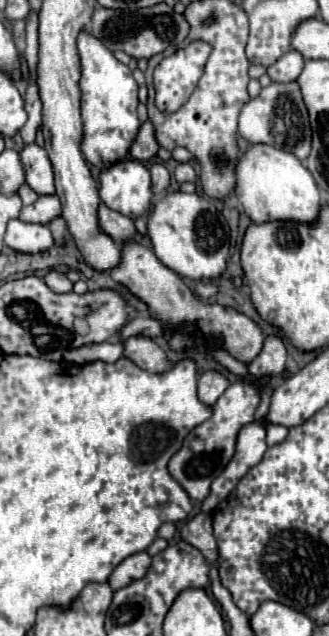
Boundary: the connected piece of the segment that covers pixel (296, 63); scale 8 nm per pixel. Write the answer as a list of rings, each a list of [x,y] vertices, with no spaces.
[[[290,50],[268,68],[268,76],[274,82],[292,82],[300,76],[302,66],[304,66],[302,54],[298,54],[298,50]]]

